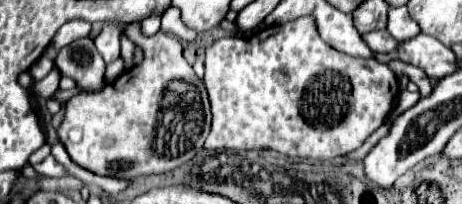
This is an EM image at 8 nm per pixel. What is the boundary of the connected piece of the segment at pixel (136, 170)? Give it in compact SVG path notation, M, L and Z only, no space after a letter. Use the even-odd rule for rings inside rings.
M129 23L125 27L125 35L143 51L143 61L137 67L123 71L123 75L117 81L109 83L103 91L99 93L81 91L75 97L71 97L65 103L65 119L57 129L59 139L65 145L69 157L79 167L95 175L105 175L115 179L159 175L191 161L195 153L203 149L203 143L211 127L211 109L209 109L205 85L203 81L199 85L199 77L195 75L193 67L185 61L181 41L171 35L165 35L163 31L157 31L155 35L147 37L141 33L141 23Z

